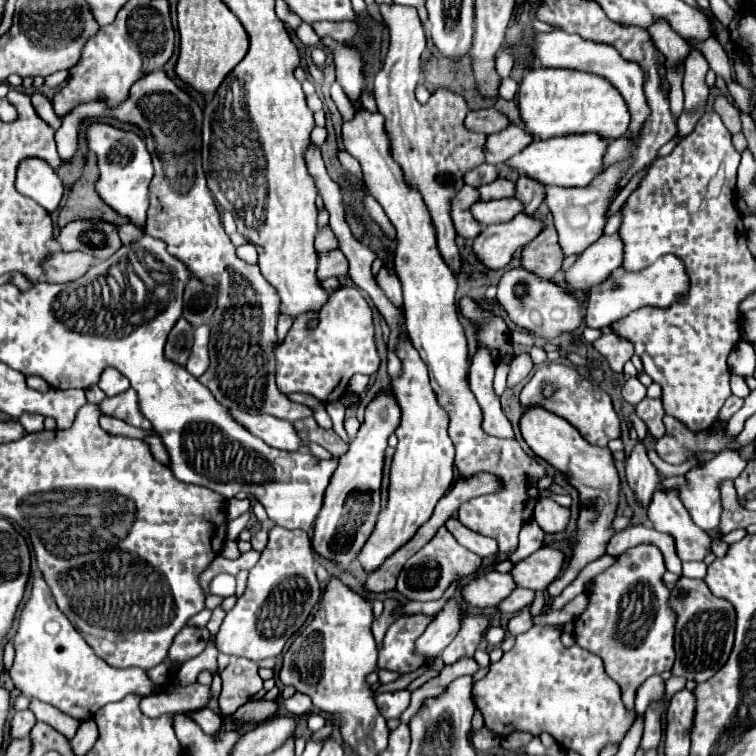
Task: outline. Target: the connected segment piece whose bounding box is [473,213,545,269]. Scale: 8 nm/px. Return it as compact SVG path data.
M521 213L509 223L483 227L481 235L473 243L473 249L481 263L489 269L501 269L509 265L515 251L521 251L527 243L531 243L541 229L545 229L541 219Z

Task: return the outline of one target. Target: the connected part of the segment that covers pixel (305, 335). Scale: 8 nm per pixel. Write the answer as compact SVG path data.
M351 287L335 291L329 303L317 311L317 327L313 329L309 329L309 315L295 319L285 341L275 347L275 361L277 387L285 395L301 391L317 397L321 403L339 401L347 393L347 381L355 373L373 375L381 359L375 345L373 313L363 293Z

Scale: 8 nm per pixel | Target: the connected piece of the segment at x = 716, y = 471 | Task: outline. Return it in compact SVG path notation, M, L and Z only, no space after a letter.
M727 449L727 451L721 451L715 459L711 459L709 463L701 465L701 467L693 467L691 471L685 473L685 485L679 485L675 487L679 491L679 499L683 501L685 509L691 513L693 521L705 529L705 531L717 531L719 527L719 521L721 521L721 511L723 511L723 505L721 505L721 483L727 481L727 479L735 479L743 469L745 469L745 461L739 457L737 449Z

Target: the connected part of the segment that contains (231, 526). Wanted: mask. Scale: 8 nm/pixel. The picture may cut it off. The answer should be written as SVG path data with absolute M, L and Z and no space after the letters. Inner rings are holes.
M246 512L233 521L228 522L226 539L235 540L236 538L238 538L240 532L247 527L249 519L250 513Z

